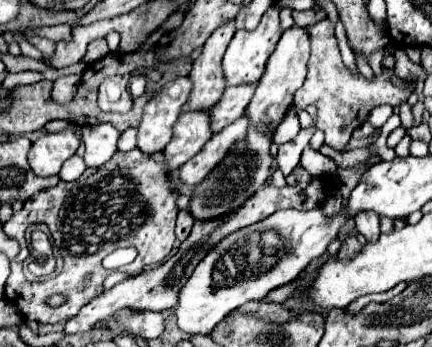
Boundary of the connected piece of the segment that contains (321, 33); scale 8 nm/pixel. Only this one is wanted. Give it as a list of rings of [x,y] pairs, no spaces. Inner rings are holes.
[[[323,19],[309,27],[311,35],[311,59],[307,63],[307,79],[303,87],[295,93],[295,105],[317,105],[319,117],[317,127],[325,131],[325,143],[333,149],[345,149],[355,127],[367,121],[367,115],[383,103],[403,103],[411,91],[399,89],[391,83],[387,73],[375,75],[371,81],[361,75],[351,75],[343,65],[337,37],[333,35],[335,25],[329,19]]]

